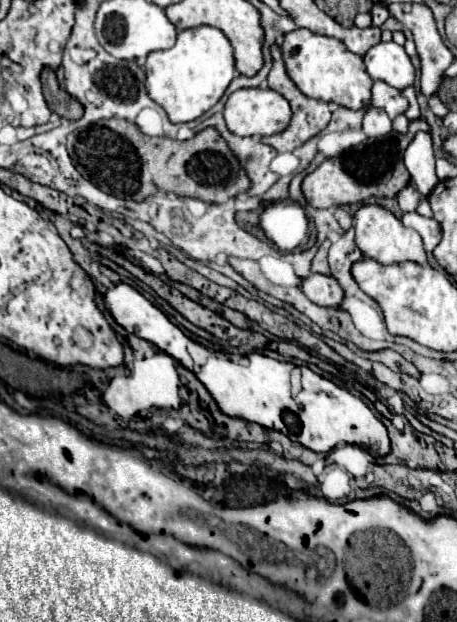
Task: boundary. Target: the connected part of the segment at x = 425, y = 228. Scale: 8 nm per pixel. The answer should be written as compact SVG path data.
M407 212L401 216L401 222L421 234L423 248L427 250L427 254L441 242L441 224L437 220L419 216L417 212Z

